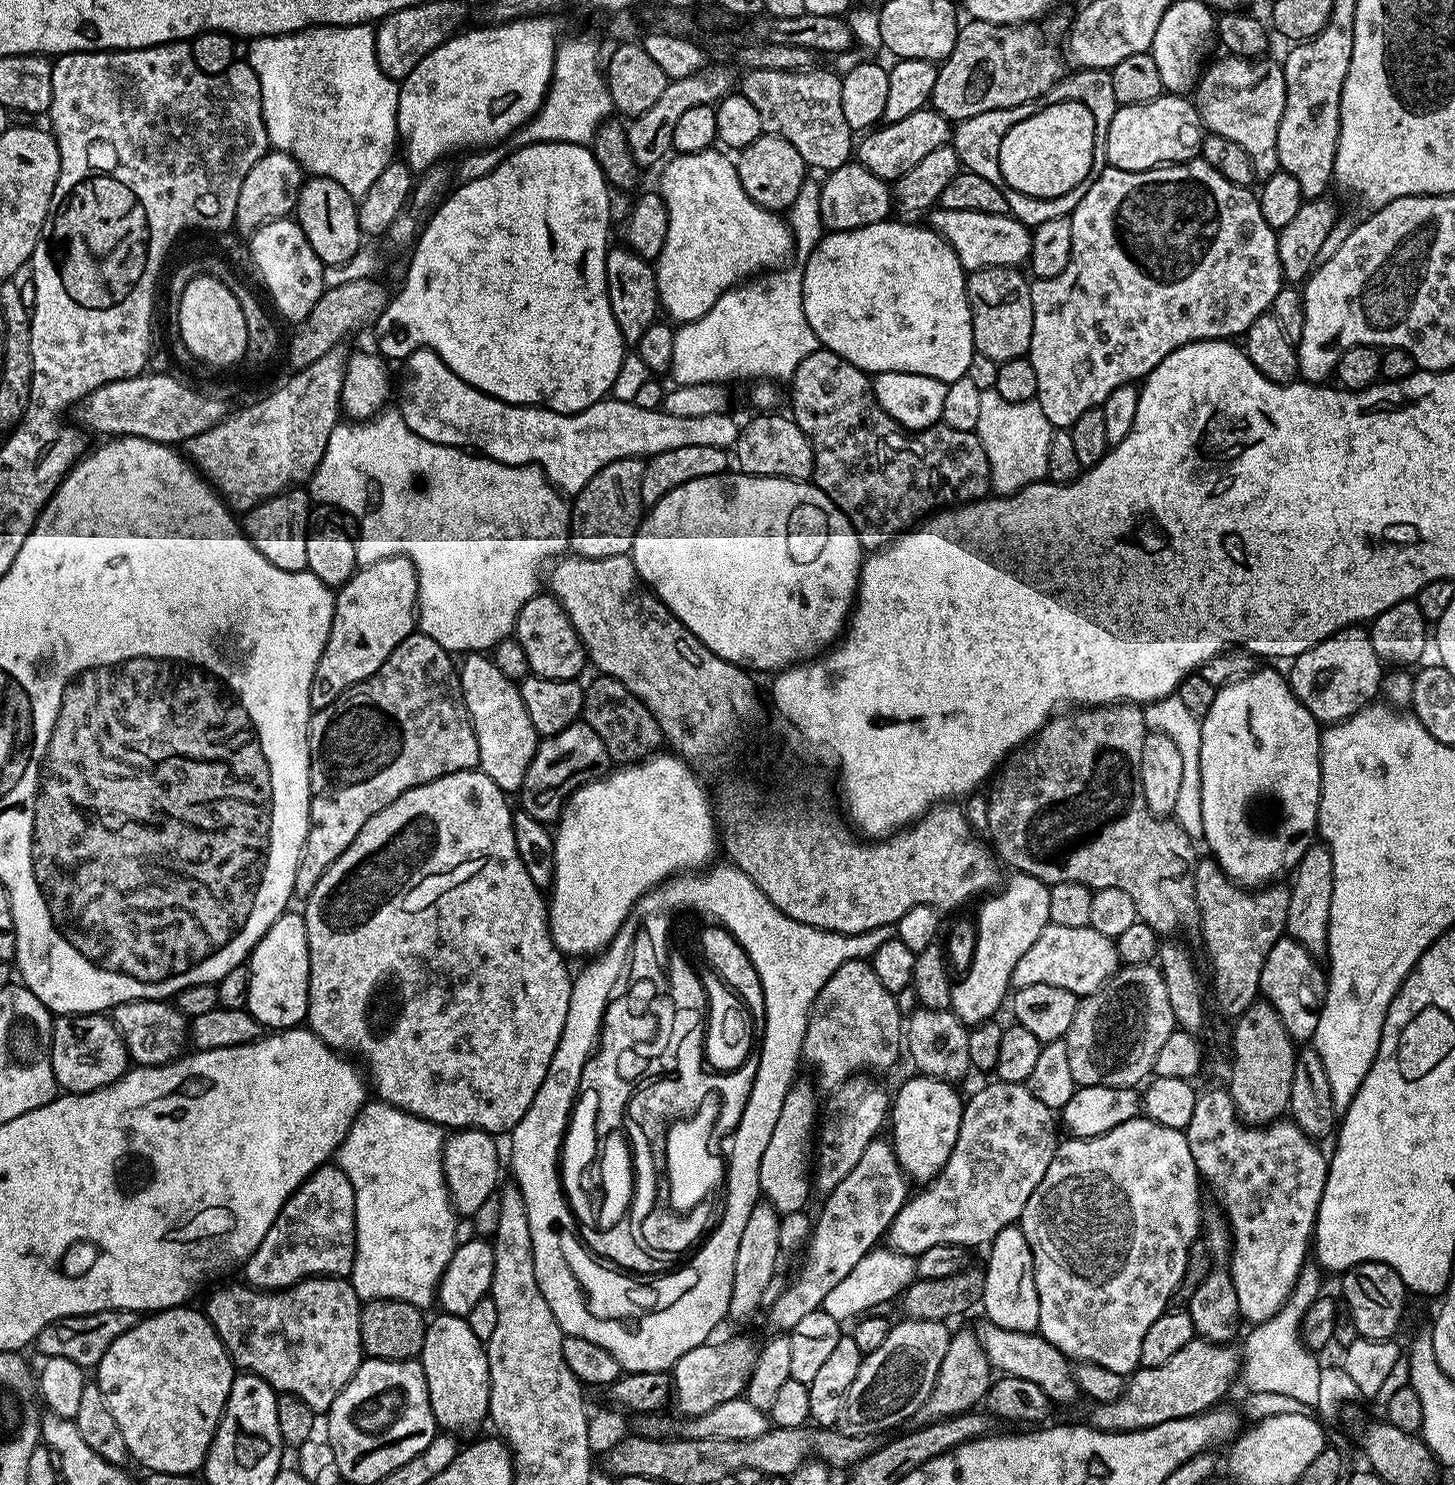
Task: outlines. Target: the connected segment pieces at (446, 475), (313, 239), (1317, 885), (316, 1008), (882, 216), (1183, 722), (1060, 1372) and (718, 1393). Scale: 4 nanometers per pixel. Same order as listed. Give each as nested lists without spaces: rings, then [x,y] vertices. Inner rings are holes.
[[[381,411],[370,420],[341,422],[336,425],[330,434],[326,454],[322,454],[322,462],[318,462],[318,470],[314,470],[312,475],[310,495],[313,501],[331,506],[333,509],[341,508],[356,519],[356,524],[360,527],[360,536],[355,537],[357,565],[382,562],[391,556],[405,556],[412,563],[418,578],[416,595],[418,630],[426,634],[426,638],[434,638],[434,642],[438,642],[442,650],[453,654],[487,653],[496,647],[499,640],[507,640],[515,633],[516,619],[522,606],[526,606],[526,602],[530,602],[530,598],[534,598],[541,591],[540,571],[543,570],[544,563],[546,568],[549,562],[563,557],[569,551],[568,527],[572,524],[572,509],[569,501],[548,481],[548,475],[537,464],[503,464],[472,450],[426,442],[426,438],[418,438],[418,434],[414,434],[414,430],[406,426],[399,411],[388,411]]]
[[[312,176],[305,179],[302,190],[298,194],[294,219],[300,225],[302,234],[306,234],[314,254],[318,254],[318,258],[325,265],[350,262],[350,258],[362,249],[357,207],[357,201],[350,194],[346,194],[346,190],[338,186],[338,182],[325,176]]]
[[[1314,842],[1306,854],[1302,854],[1290,876],[1290,910],[1286,910],[1286,932],[1317,958],[1323,957],[1328,951],[1330,898],[1333,890],[1334,860],[1327,844]]]
[[[479,770],[446,774],[442,778],[434,778],[434,782],[426,782],[422,786],[414,786],[410,790],[406,790],[398,798],[394,798],[394,802],[390,802],[390,806],[378,810],[378,814],[374,814],[374,818],[370,818],[370,822],[366,822],[366,826],[362,826],[362,830],[358,830],[358,838],[354,838],[354,842],[350,842],[350,846],[346,846],[344,853],[324,871],[322,878],[318,878],[318,886],[314,886],[314,890],[306,898],[305,904],[308,905],[302,908],[302,915],[306,922],[306,934],[308,935],[308,949],[310,950],[307,1027],[311,1028],[318,1038],[322,1038],[322,1042],[326,1042],[337,1052],[351,1054],[355,1057],[366,1069],[367,1079],[374,1092],[374,1087],[376,1087],[376,1092],[380,1095],[377,1097],[383,1103],[392,1104],[395,1108],[401,1108],[404,1112],[439,1124],[448,1130],[478,1128],[481,1132],[489,1134],[511,1133],[512,1128],[518,1126],[518,1122],[522,1122],[526,1110],[530,1110],[530,1106],[534,1102],[534,1094],[538,1094],[538,1086],[542,1086],[542,1082],[550,1070],[550,1062],[554,1058],[554,1050],[558,1046],[560,1035],[566,1026],[566,1014],[570,1010],[570,994],[572,993],[574,976],[573,973],[568,973],[569,961],[564,953],[558,951],[556,943],[552,941],[552,935],[548,929],[548,906],[545,893],[538,886],[534,886],[530,874],[526,874],[526,866],[522,866],[522,858],[518,858],[518,846],[514,842],[514,826],[512,825],[514,808],[513,805],[508,805],[508,800],[509,797],[505,792],[485,772]]]
[[[859,162],[838,166],[823,177],[820,185],[820,213],[828,232],[845,232],[889,219],[894,212],[894,192],[889,181],[870,174]]]
[[[1173,694],[1155,700],[1152,704],[1143,705],[1144,724],[1153,732],[1161,732],[1178,746],[1182,757],[1182,782],[1178,789],[1178,802],[1174,819],[1181,830],[1194,842],[1203,841],[1202,830],[1202,770],[1200,769],[1200,755],[1202,754],[1202,730],[1200,729],[1201,717],[1190,714],[1190,709],[1183,704],[1178,694]]]
[[[987,1322],[981,1324],[981,1328],[978,1328],[980,1345],[989,1365],[997,1373],[1014,1378],[1026,1378],[1026,1382],[1034,1382],[1034,1386],[1038,1386],[1038,1390],[1042,1390],[1042,1394],[1046,1394],[1048,1399],[1057,1405],[1068,1404],[1078,1396],[1076,1377],[1070,1371],[1069,1361],[1043,1336],[1036,1332],[1002,1330]]]
[[[740,1334],[732,1336],[722,1342],[709,1342],[699,1344],[693,1350],[688,1350],[678,1358],[671,1369],[672,1377],[672,1398],[676,1400],[676,1406],[682,1416],[695,1418],[704,1413],[708,1413],[714,1406],[721,1405],[722,1402],[728,1402],[739,1399],[746,1391],[750,1374],[757,1362],[758,1348],[755,1340],[746,1335]]]

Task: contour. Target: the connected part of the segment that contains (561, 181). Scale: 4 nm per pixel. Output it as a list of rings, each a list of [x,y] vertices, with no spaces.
[[[531,144],[508,153],[490,174],[461,183],[459,187],[456,193],[453,191],[447,197],[448,201],[445,199],[427,217],[411,253],[413,256],[408,264],[408,273],[404,276],[404,289],[389,299],[387,308],[374,322],[374,328],[380,331],[376,336],[377,346],[375,345],[379,355],[388,362],[404,362],[416,348],[428,348],[431,352],[438,353],[442,362],[446,362],[446,366],[450,366],[450,370],[454,370],[454,374],[458,374],[458,378],[462,378],[470,386],[511,404],[539,406],[549,408],[552,412],[581,412],[605,399],[618,378],[618,370],[626,355],[626,345],[612,313],[606,282],[613,193],[591,147],[583,144]]]

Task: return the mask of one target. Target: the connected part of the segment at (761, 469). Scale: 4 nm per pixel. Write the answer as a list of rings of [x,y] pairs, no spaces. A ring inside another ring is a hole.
[[[756,414],[756,417],[736,432],[734,460],[745,476],[769,476],[783,480],[807,481],[812,475],[812,447],[795,420],[776,414]]]

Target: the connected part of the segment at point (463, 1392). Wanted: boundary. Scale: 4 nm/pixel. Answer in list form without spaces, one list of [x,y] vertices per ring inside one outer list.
[[[447,1314],[437,1317],[427,1321],[418,1362],[428,1383],[428,1397],[437,1425],[449,1433],[460,1434],[463,1428],[485,1423],[488,1415],[488,1353],[485,1341],[470,1330],[465,1317]]]

